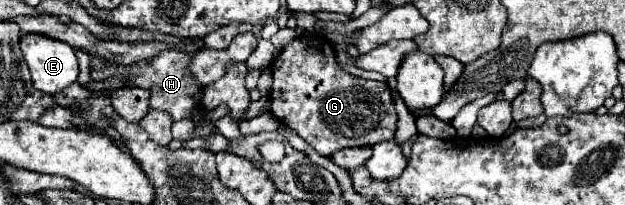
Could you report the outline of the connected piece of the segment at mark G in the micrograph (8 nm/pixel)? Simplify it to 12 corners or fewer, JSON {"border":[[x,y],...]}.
{"border":[[319,34],[275,56],[271,112],[321,156],[393,140],[389,86]]}

